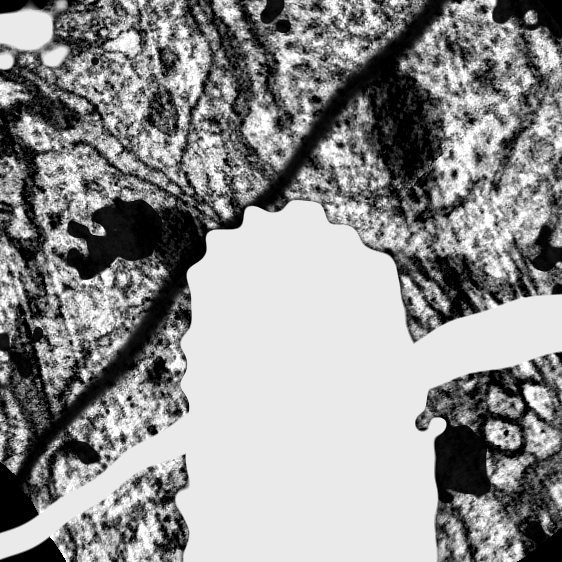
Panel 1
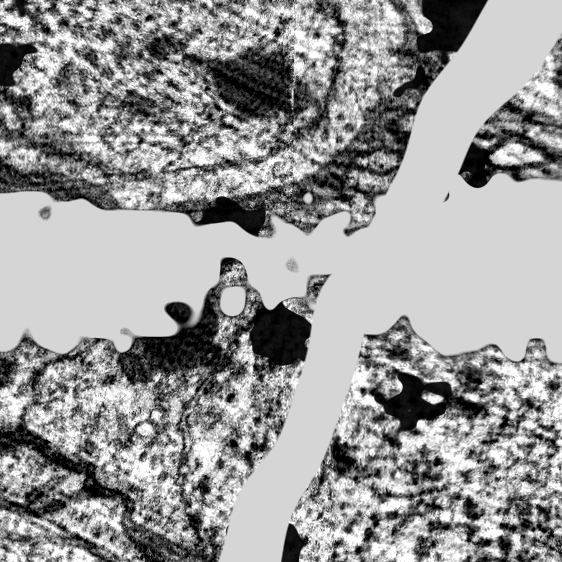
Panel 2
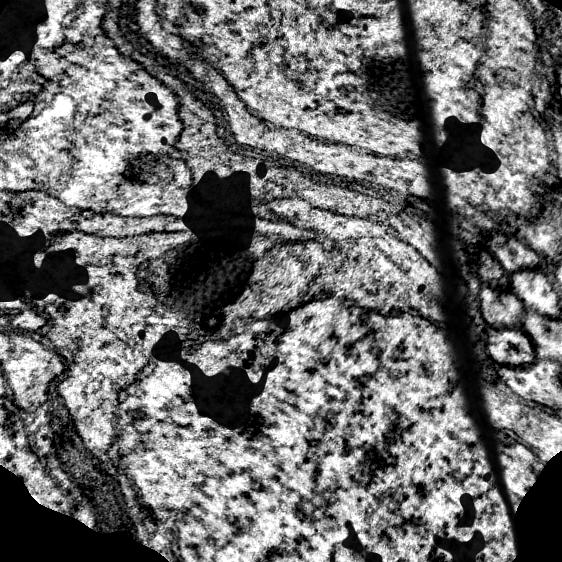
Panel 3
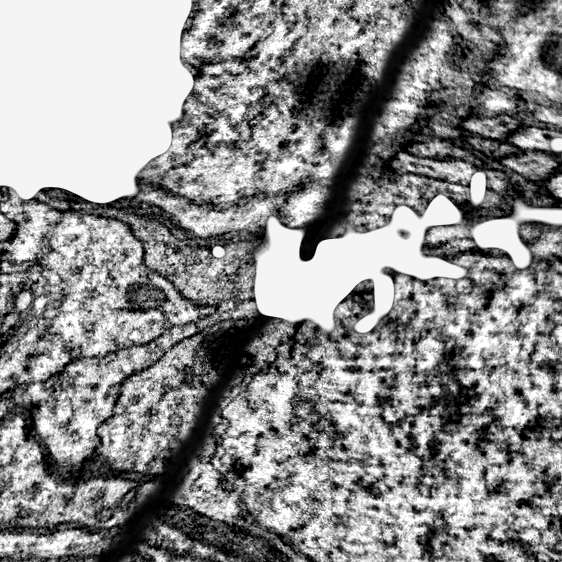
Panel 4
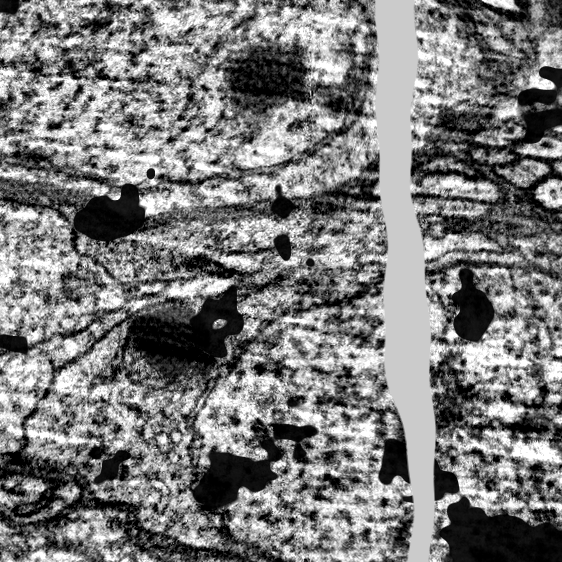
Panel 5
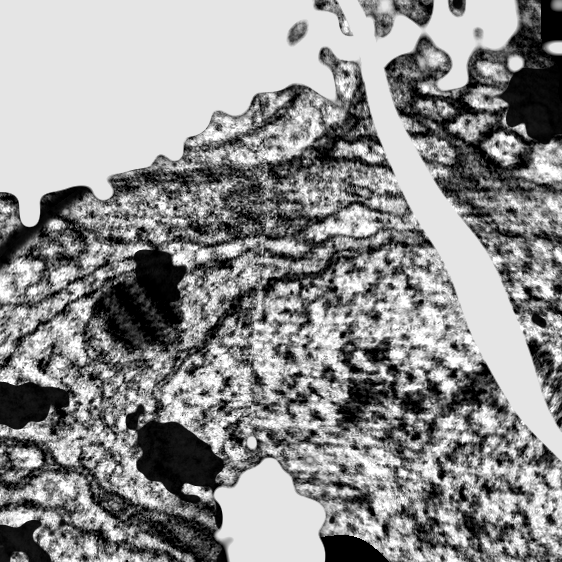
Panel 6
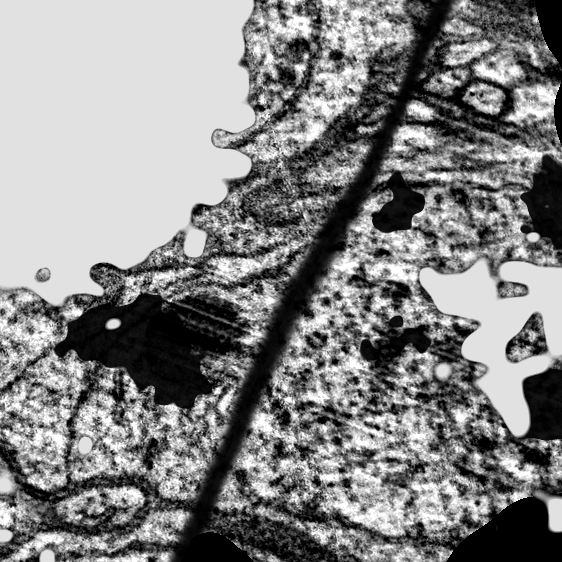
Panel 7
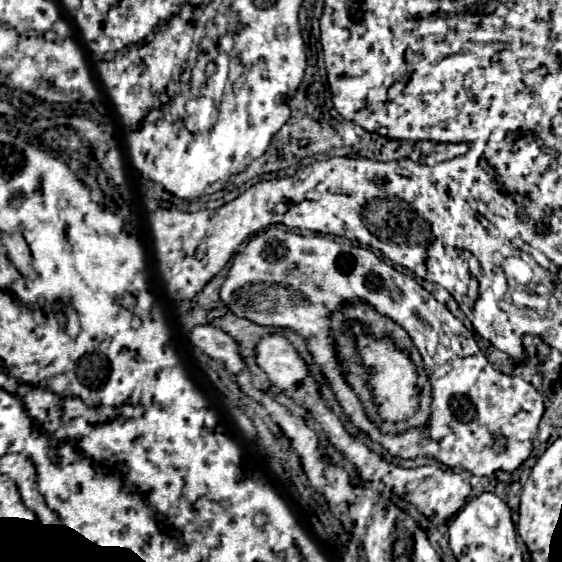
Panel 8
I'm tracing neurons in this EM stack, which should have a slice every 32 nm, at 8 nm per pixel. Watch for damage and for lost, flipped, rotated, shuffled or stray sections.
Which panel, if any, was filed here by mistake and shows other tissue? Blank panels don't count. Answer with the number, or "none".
8

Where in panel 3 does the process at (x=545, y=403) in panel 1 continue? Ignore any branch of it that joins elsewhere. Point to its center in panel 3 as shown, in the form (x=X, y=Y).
(x=531, y=286)

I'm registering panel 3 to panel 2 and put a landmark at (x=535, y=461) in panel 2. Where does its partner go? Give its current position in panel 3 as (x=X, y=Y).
(x=401, y=549)

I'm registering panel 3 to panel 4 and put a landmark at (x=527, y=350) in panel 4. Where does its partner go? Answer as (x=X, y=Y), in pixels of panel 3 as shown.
(x=449, y=454)

